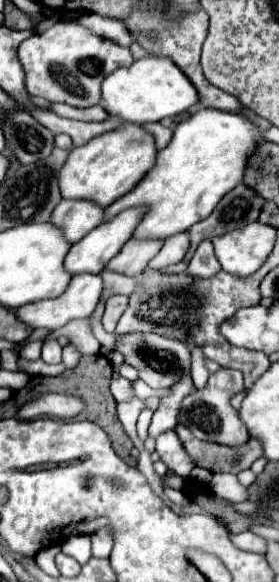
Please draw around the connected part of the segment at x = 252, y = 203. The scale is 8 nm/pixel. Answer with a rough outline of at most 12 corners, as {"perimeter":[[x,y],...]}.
{"perimeter":[[245,185],[231,189],[217,209],[191,227],[199,241],[243,227],[259,217],[263,197]]}

